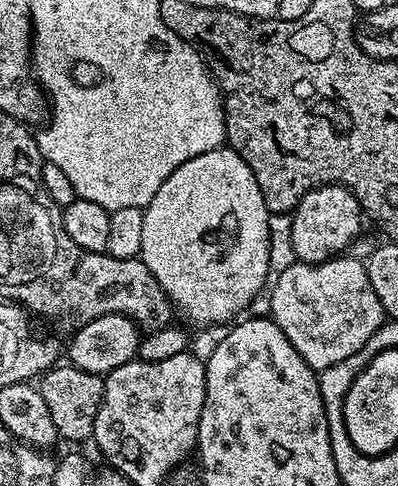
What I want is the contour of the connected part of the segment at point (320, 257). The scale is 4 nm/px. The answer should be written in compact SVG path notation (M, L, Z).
M319 186L304 194L295 210L291 211L292 218L292 250L296 253L295 257L301 262L319 264L327 262L330 258L343 255L344 250L360 234L360 218L362 211L360 201L355 198L345 186Z

